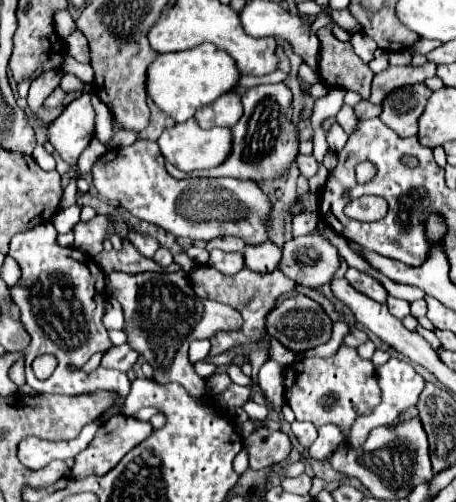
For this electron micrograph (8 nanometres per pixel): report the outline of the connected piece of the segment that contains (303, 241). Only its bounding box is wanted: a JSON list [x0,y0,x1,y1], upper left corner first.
[281,229,341,287]

